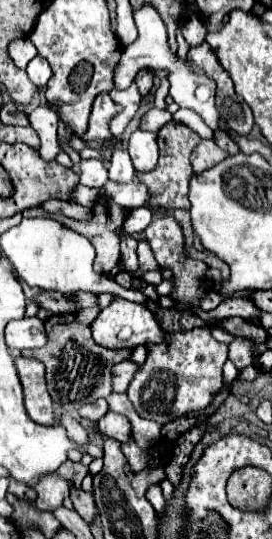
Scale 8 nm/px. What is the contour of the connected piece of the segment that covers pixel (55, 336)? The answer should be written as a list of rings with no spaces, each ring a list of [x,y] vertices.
[[[99,307],[83,309],[79,313],[69,315],[53,315],[45,321],[47,331],[47,345],[41,349],[29,349],[21,351],[21,355],[29,355],[39,359],[47,373],[47,391],[51,393],[57,407],[61,407],[65,413],[77,413],[77,409],[85,403],[93,403],[99,397],[107,397],[111,387],[111,367],[115,363],[121,363],[129,359],[131,349],[105,349],[99,347],[91,337],[91,319],[99,313]]]

